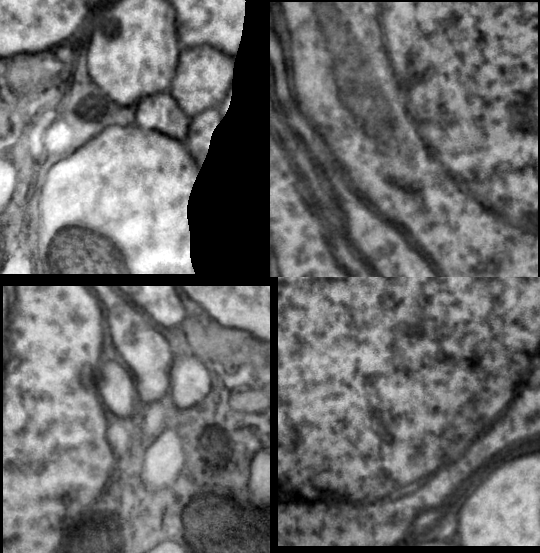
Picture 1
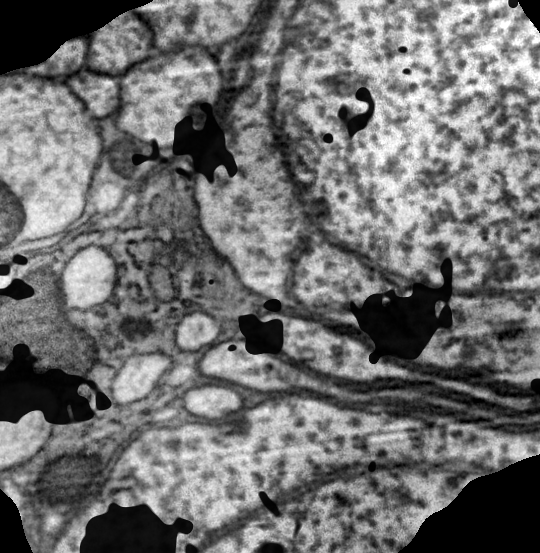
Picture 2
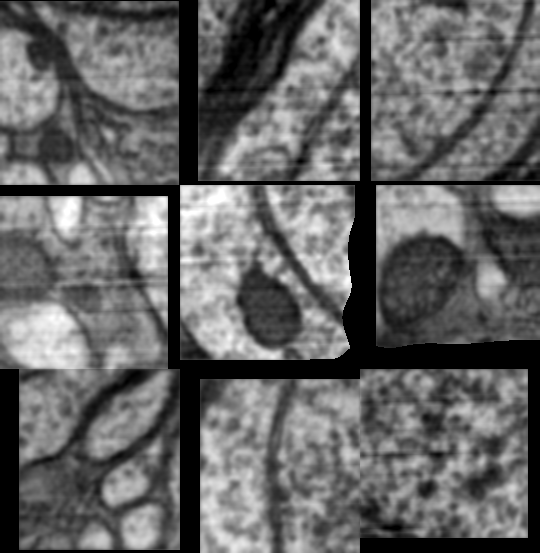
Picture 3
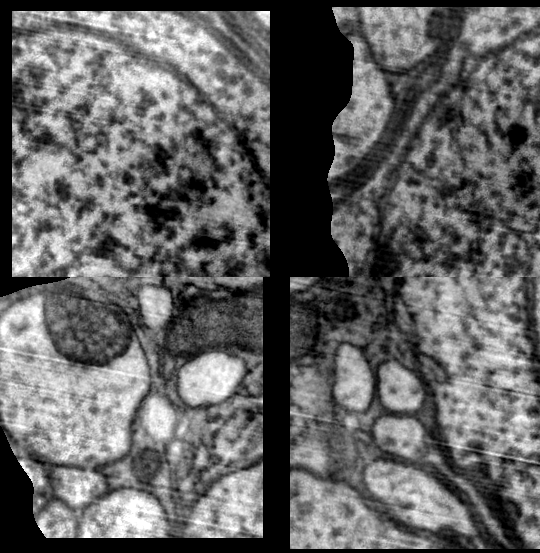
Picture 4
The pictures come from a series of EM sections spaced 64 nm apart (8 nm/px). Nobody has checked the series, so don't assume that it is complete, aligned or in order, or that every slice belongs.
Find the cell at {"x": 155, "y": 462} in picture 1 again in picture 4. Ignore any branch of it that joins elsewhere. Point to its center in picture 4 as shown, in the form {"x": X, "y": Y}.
{"x": 354, "y": 385}

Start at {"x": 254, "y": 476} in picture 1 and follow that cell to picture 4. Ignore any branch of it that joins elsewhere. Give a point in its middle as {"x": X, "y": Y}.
{"x": 210, "y": 377}

